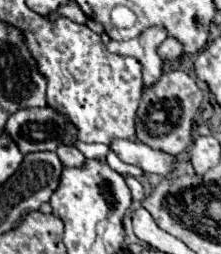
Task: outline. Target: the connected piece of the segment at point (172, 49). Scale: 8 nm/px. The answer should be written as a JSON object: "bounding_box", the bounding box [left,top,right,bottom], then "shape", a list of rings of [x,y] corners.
{"bounding_box":[158,38,182,62],"shape":[[[166,38],[166,42],[162,42],[162,46],[158,48],[158,54],[164,62],[176,62],[182,56],[182,44],[174,42],[174,38]]]}

